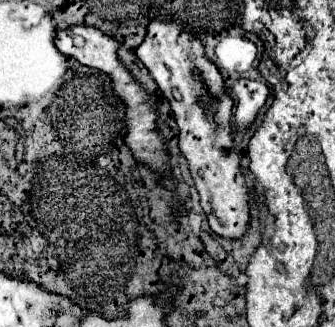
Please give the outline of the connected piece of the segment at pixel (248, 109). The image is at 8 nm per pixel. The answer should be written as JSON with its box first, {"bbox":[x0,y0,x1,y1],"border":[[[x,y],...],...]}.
{"bbox":[229,78,269,134],"border":[[[237,78],[229,90],[229,96],[233,96],[233,100],[237,102],[233,110],[233,118],[237,130],[243,134],[251,128],[259,110],[265,106],[269,96],[269,86],[257,80]]]}

